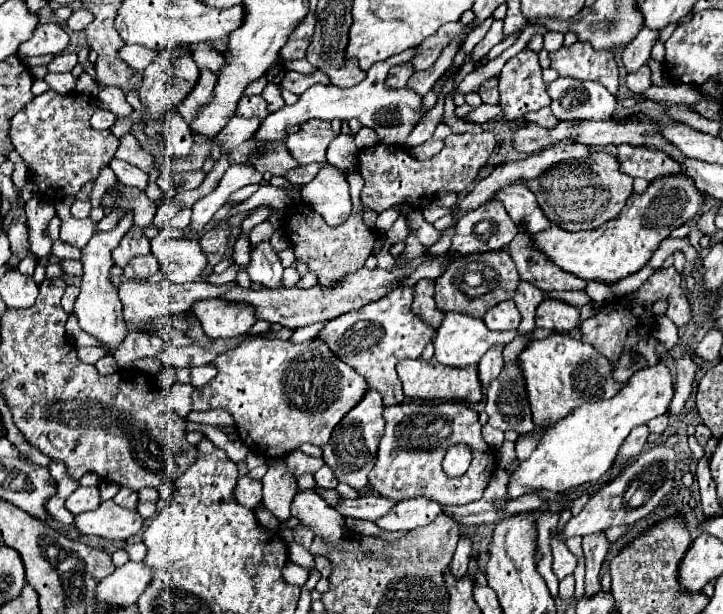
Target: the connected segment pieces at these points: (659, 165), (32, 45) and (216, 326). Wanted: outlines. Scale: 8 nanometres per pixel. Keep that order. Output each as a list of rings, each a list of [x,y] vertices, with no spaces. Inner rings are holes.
[[[620,144],[616,146],[616,152],[620,170],[624,174],[630,174],[632,178],[644,178],[650,182],[658,176],[680,172],[680,164],[662,150],[654,150],[648,146]]]
[[[40,24],[36,30],[34,30],[34,36],[30,40],[26,40],[22,46],[20,46],[20,56],[44,56],[44,54],[60,54],[66,46],[70,44],[70,36],[68,32],[60,26],[60,24]]]
[[[216,298],[198,302],[192,312],[198,316],[202,330],[210,338],[238,338],[256,322],[256,310],[246,302],[226,302]]]

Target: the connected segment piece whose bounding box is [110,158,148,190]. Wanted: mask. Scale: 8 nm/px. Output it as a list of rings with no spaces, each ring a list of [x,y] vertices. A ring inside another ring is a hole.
[[[114,158],[114,160],[110,162],[110,168],[114,170],[118,182],[122,182],[122,184],[126,184],[126,186],[136,186],[136,188],[144,190],[146,184],[148,184],[148,174],[146,174],[144,170],[140,170],[138,166],[132,166],[132,164],[124,162],[124,160]]]

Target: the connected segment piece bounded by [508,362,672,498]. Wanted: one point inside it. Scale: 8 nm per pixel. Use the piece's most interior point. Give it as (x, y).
(580, 448)

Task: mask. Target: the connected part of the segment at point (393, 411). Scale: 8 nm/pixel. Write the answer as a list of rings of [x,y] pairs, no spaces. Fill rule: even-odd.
[[[402,402],[384,408],[386,430],[378,446],[378,460],[368,480],[376,492],[390,500],[404,500],[414,496],[426,496],[440,502],[442,506],[462,506],[482,498],[482,492],[496,470],[496,456],[492,448],[484,442],[478,422],[478,414],[464,406],[462,402],[444,404],[418,404]],[[452,444],[466,444],[472,450],[470,470],[460,478],[450,478],[444,468],[444,456]]]

